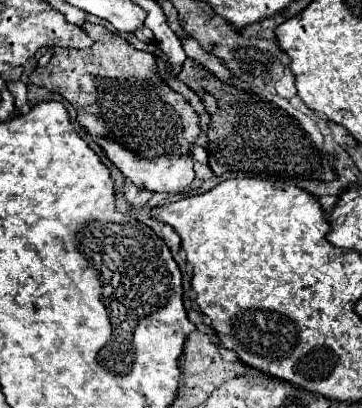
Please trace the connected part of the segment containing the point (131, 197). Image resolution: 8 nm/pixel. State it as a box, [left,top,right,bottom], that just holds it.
[123,181,153,207]

